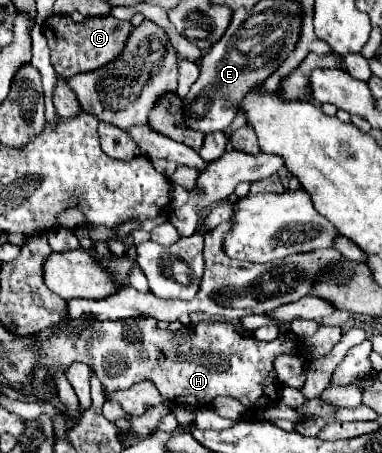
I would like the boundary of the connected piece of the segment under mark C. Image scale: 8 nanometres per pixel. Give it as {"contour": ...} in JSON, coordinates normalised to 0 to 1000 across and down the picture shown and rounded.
{"contour":[[[131,35],[110,53],[115,79],[126,88],[126,102],[136,110],[136,146],[141,155],[183,172],[209,159],[241,159],[262,146],[277,146],[293,137],[293,128],[309,128],[325,115],[325,93],[335,93],[335,75],[346,71],[346,53],[335,44],[309,44],[298,35],[257,35],[257,40],[225,40],[220,49],[194,49],[183,35]]]}

